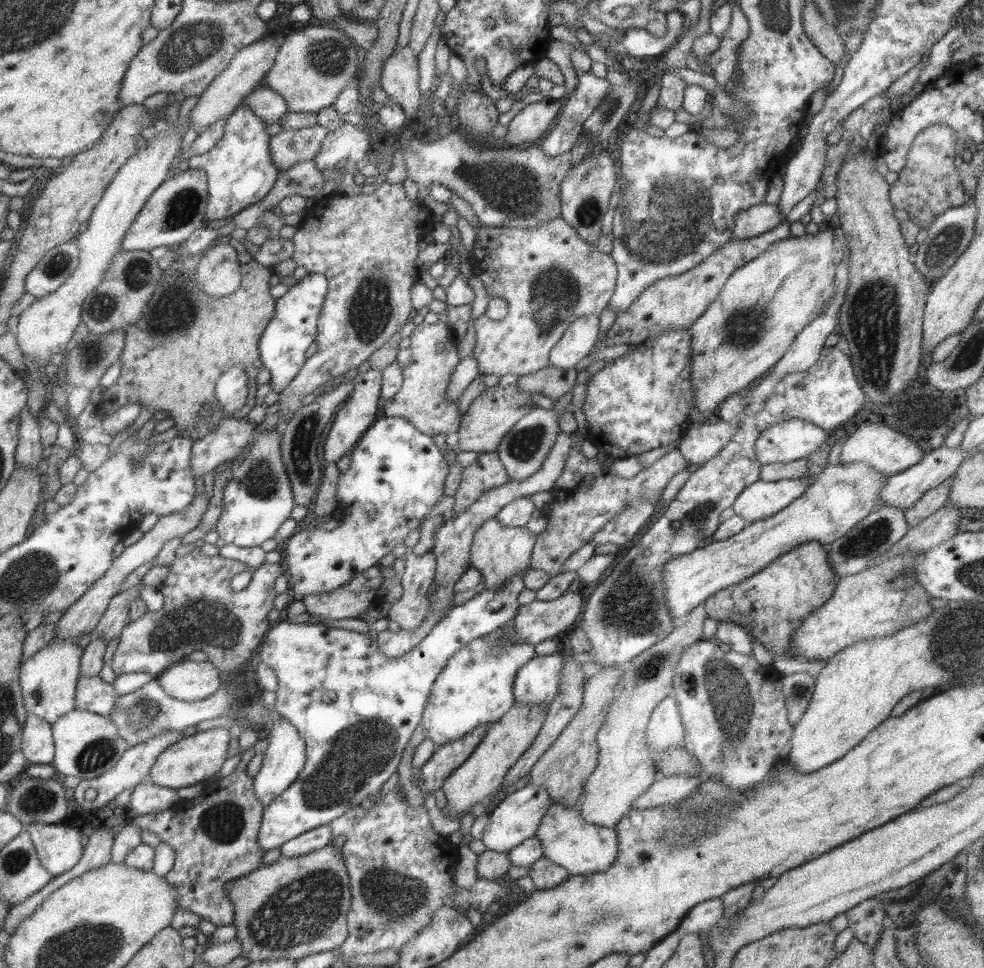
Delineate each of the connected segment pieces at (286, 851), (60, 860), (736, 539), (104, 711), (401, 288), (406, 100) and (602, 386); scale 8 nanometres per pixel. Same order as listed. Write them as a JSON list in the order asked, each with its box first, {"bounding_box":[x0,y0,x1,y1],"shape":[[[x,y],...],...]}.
[{"bounding_box":[279,825,332,858],"shape":[[[321,825],[285,841],[279,847],[280,854],[287,858],[303,856],[327,846],[332,842],[332,837],[330,825]]]},{"bounding_box":[25,822,82,875],"shape":[[[33,822],[25,826],[30,841],[36,850],[41,867],[51,875],[69,871],[81,858],[82,846],[79,830],[62,824],[39,824]]]},{"bounding_box":[660,462,886,623],"shape":[[[862,462],[839,463],[835,466],[825,465],[825,468],[817,474],[817,478],[807,488],[794,498],[785,508],[745,525],[739,533],[723,541],[711,541],[705,546],[693,549],[687,554],[670,558],[665,562],[660,572],[665,591],[665,606],[669,616],[677,623],[692,608],[704,602],[704,600],[715,594],[718,590],[737,584],[749,578],[752,574],[759,572],[769,562],[781,557],[785,551],[802,545],[804,542],[817,541],[822,545],[831,544],[837,538],[844,537],[858,522],[861,522],[873,509],[880,504],[878,496],[884,489],[886,477],[878,473],[871,465]]]},{"bounding_box":[74,675,116,716],"shape":[[[79,675],[74,694],[74,708],[107,716],[116,705],[113,685],[103,682],[99,675]]]},{"bounding_box":[276,180,433,421],"shape":[[[386,180],[380,185],[377,185],[376,189],[367,195],[359,193],[358,195],[343,195],[343,194],[332,194],[330,196],[323,196],[321,198],[315,199],[312,206],[306,210],[306,218],[296,227],[296,231],[292,236],[293,242],[293,255],[291,259],[295,263],[295,267],[303,266],[307,271],[307,274],[319,274],[327,279],[327,294],[325,300],[322,303],[321,311],[319,312],[319,318],[317,322],[317,335],[315,337],[315,342],[317,344],[317,350],[309,357],[305,359],[305,362],[301,365],[301,368],[297,371],[293,380],[289,382],[289,385],[278,394],[279,399],[276,401],[279,404],[279,409],[276,414],[280,418],[286,418],[287,421],[290,420],[292,414],[297,412],[297,409],[302,405],[301,400],[305,395],[314,394],[316,388],[318,388],[323,383],[327,382],[329,379],[333,379],[336,376],[342,376],[347,370],[353,370],[357,368],[361,362],[368,360],[372,353],[377,349],[386,345],[389,337],[401,330],[403,325],[407,323],[407,318],[409,318],[409,313],[412,309],[410,289],[413,284],[418,282],[418,270],[415,266],[415,259],[419,253],[419,242],[422,241],[433,227],[433,219],[431,219],[429,209],[419,200],[409,201],[404,195],[403,185],[401,184],[389,184]]]},{"bounding_box":[380,45,423,119],"shape":[[[406,45],[385,60],[380,72],[380,86],[388,98],[401,107],[407,119],[415,119],[423,95],[418,84],[418,59]]]},{"bounding_box":[580,330,694,460],"shape":[[[665,330],[665,333],[661,333],[657,338],[634,345],[634,349],[631,348],[631,352],[622,354],[616,359],[605,361],[604,366],[595,373],[590,374],[589,380],[585,382],[585,396],[583,396],[583,402],[580,406],[583,416],[585,416],[585,422],[587,422],[588,431],[584,438],[588,439],[591,444],[594,444],[605,456],[614,460],[621,457],[628,457],[629,455],[640,455],[658,446],[668,445],[676,438],[681,437],[685,426],[689,424],[690,415],[694,412],[693,388],[690,385],[690,370],[690,333],[687,330]]]}]

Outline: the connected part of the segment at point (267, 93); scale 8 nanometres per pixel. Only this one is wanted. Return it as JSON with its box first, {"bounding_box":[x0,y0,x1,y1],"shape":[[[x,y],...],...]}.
{"bounding_box":[242,86,287,124],"shape":[[[268,86],[255,87],[243,100],[242,104],[260,117],[261,122],[273,124],[287,112],[284,100]]]}

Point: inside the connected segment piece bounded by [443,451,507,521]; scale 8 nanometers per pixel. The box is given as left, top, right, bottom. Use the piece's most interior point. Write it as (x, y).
(485, 472)

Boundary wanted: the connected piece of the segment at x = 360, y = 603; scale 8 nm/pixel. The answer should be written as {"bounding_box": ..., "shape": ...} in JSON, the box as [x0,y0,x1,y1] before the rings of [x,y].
{"bounding_box":[299,565,383,619],"shape":[[[379,565],[354,574],[350,581],[326,593],[306,594],[299,598],[306,612],[321,619],[358,618],[370,606],[378,605],[377,589],[383,581]]]}

